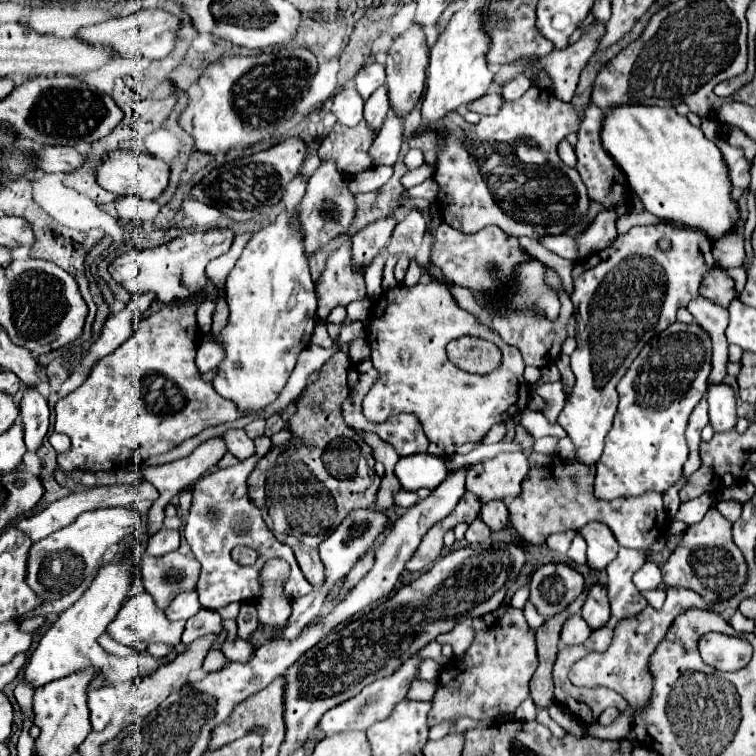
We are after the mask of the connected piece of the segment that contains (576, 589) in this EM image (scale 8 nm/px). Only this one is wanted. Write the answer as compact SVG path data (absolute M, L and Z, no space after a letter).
M546 563L536 569L530 583L530 603L548 619L564 611L584 591L584 577L566 563Z

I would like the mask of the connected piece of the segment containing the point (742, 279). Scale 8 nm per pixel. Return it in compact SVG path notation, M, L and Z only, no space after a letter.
M739 267L734 269L726 269L726 272L734 280L736 296L739 298L742 288L744 288L747 281L746 271L743 267Z

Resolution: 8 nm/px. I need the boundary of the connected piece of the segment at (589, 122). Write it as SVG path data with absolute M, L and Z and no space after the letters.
M588 101L584 105L584 111L582 111L582 123L578 129L578 143L574 147L576 157L578 157L576 171L580 173L582 181L586 183L590 199L602 203L606 209L614 207L618 213L626 213L626 209L628 209L628 185L626 185L624 173L618 169L618 165L612 161L612 157L608 153L604 153L604 149L600 145L600 121L602 121L602 109L596 103Z

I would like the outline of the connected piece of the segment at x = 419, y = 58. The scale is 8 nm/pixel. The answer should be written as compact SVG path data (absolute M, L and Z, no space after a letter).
M412 25L406 33L402 33L388 51L386 61L386 89L390 99L390 111L396 117L406 117L416 107L426 79L426 67L428 67L428 47L426 47L426 35L418 25Z

